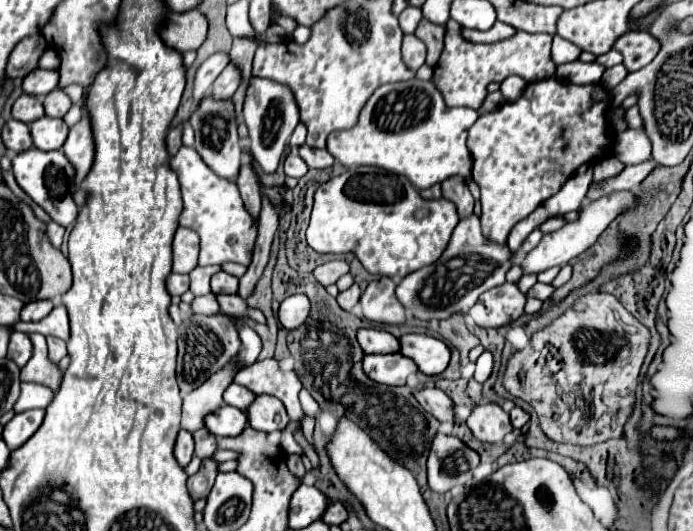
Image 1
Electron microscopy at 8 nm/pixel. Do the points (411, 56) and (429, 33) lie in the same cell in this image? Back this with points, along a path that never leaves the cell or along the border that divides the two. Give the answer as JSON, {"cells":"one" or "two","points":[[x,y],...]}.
{"cells":"two","points":[[415,33],[425,43],[425,46],[427,47],[426,63]]}

